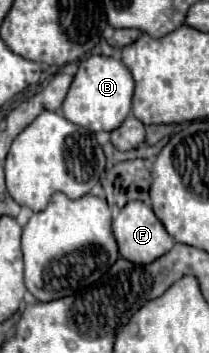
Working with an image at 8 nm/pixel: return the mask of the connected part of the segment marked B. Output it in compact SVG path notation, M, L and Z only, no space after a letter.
M92 55L79 64L79 70L73 78L73 84L63 102L63 114L69 122L83 126L91 132L113 132L123 124L131 112L133 100L133 76L121 60L109 56Z

